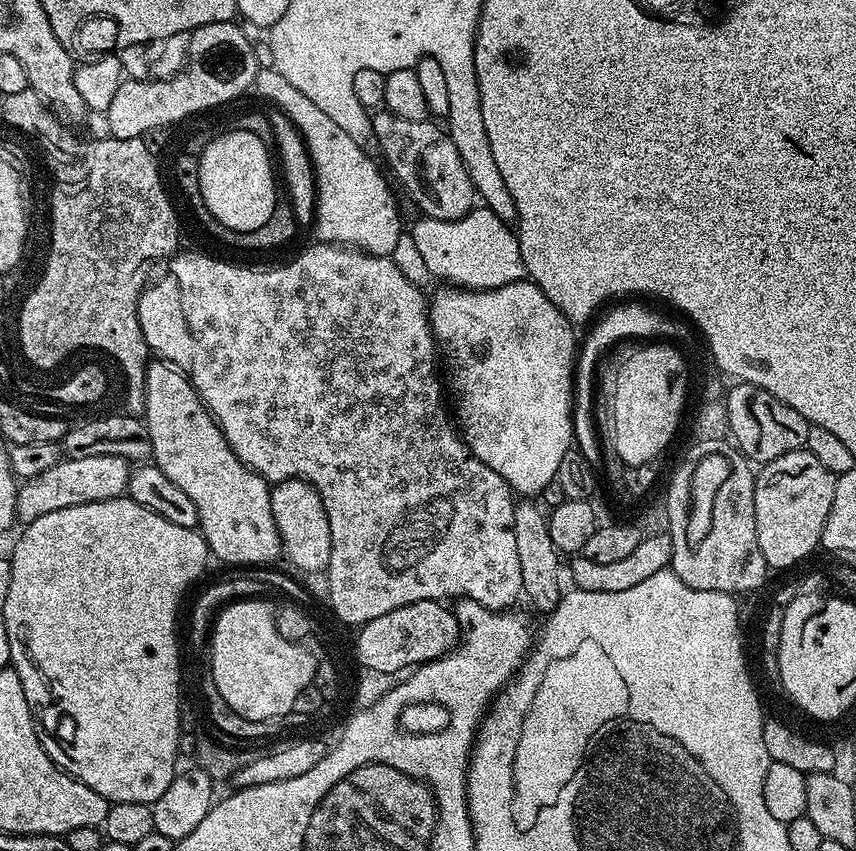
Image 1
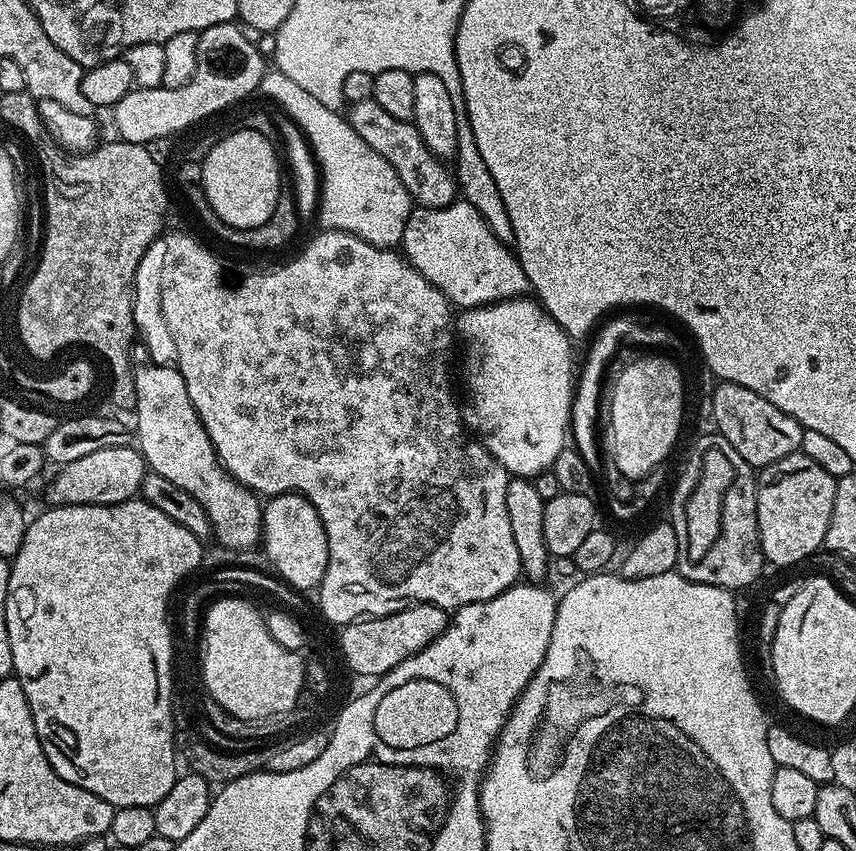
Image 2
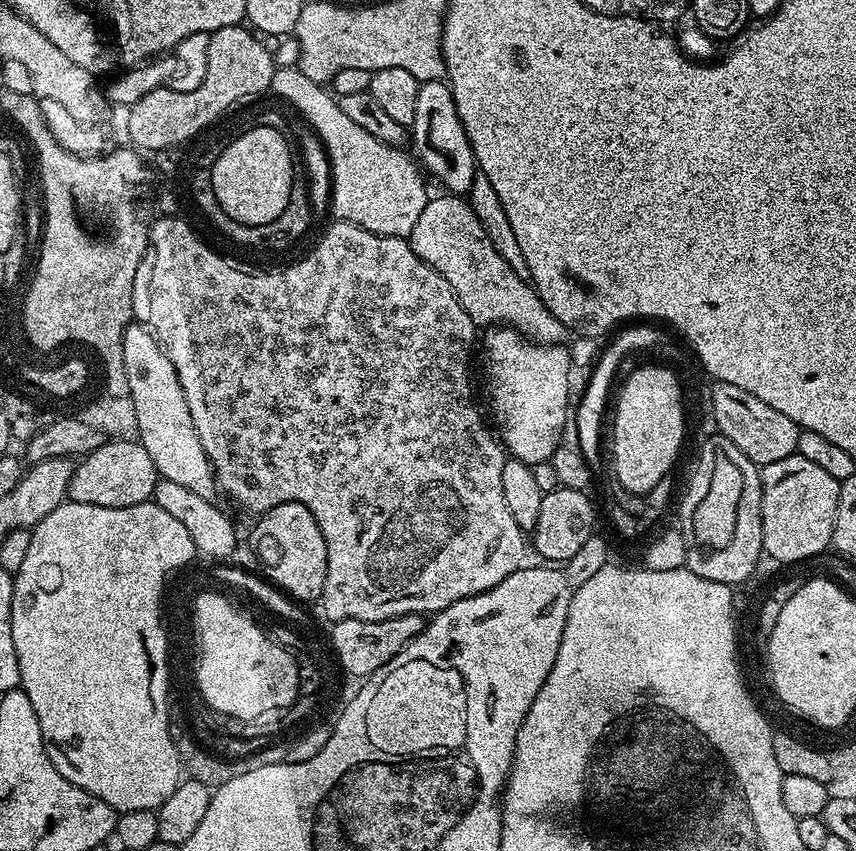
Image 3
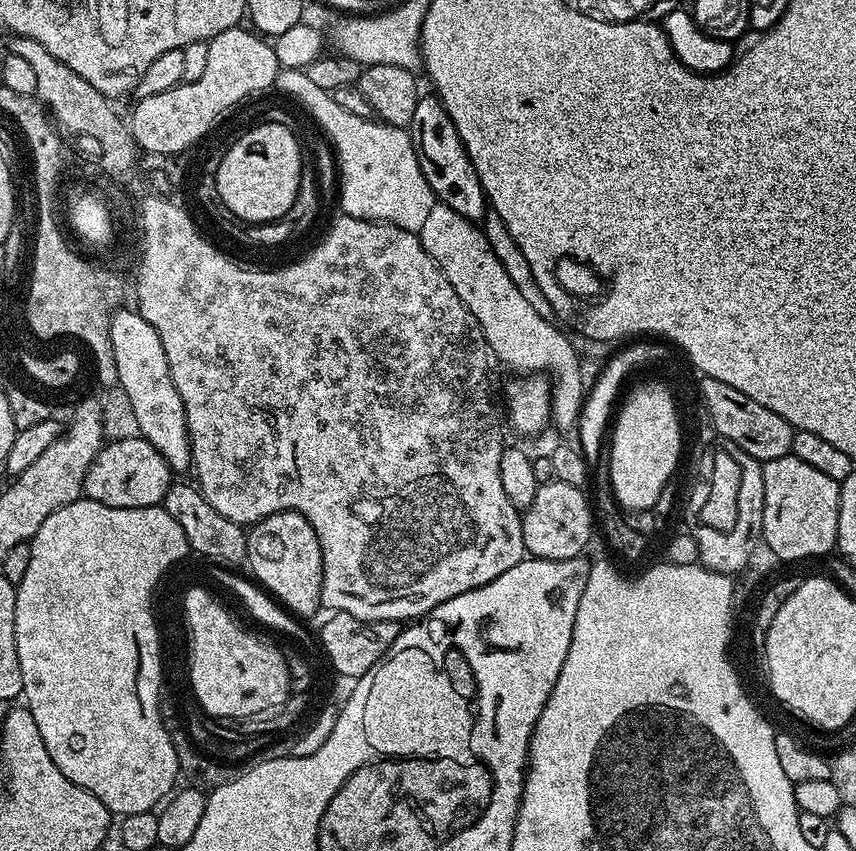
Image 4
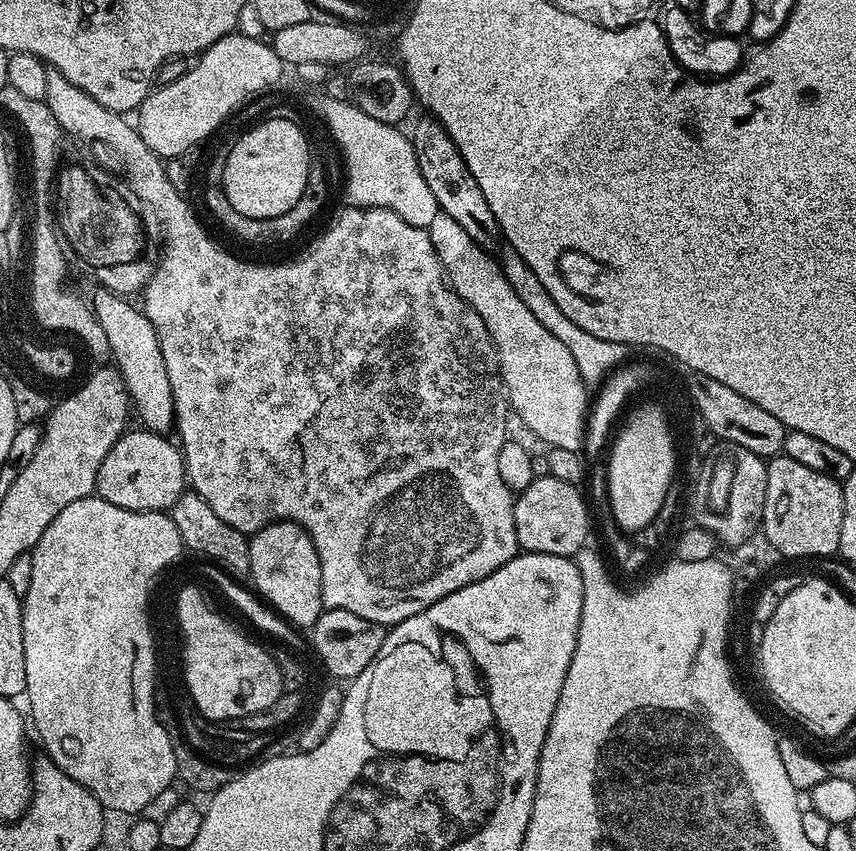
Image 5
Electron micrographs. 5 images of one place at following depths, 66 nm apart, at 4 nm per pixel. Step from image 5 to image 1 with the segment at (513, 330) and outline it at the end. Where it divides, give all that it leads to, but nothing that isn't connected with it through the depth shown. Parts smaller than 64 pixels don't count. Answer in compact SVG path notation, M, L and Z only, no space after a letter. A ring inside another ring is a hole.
M485 206L473 207L472 211L457 220L424 216L410 228L410 233L426 262L429 277L437 276L440 282L481 292L525 279L519 235L511 223Z

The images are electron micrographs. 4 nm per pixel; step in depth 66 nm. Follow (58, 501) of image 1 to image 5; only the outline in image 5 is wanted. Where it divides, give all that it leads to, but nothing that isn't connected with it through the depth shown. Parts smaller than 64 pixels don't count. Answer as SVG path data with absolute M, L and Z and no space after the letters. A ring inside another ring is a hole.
M139 430L140 432L125 431L118 442L102 458L102 466L98 470L95 495L101 496L119 508L135 512L168 512L178 502L178 498L186 491L186 473L184 471L184 454L175 443L168 441L167 435Z

